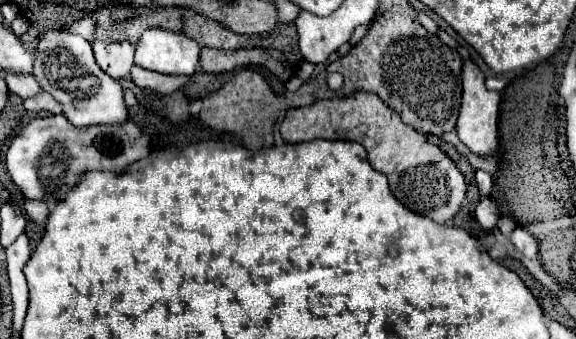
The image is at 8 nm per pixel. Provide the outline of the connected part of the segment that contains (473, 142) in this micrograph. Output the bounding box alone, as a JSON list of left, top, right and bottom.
[455,59,501,155]

